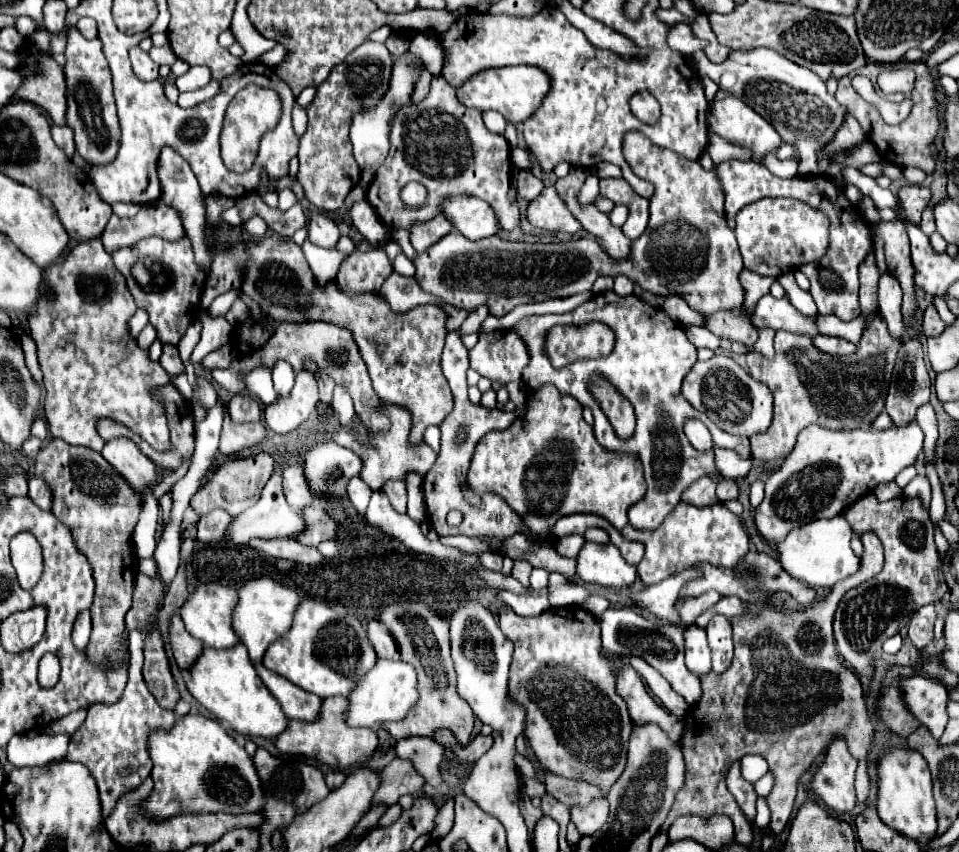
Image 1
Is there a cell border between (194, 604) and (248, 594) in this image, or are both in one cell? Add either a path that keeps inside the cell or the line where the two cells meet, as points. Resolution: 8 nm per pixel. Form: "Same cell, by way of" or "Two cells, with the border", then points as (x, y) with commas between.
Two cells, with the border (237, 587), (237, 602), (235, 603), (234, 609), (232, 610), (231, 625), (233, 626), (235, 633), (238, 635), (239, 643)

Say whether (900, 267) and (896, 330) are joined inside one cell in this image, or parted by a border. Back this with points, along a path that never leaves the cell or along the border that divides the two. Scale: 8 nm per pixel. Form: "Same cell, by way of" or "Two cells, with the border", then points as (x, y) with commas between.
Two cells, with the border (888, 273), (892, 274), (892, 276), (895, 276), (898, 279), (898, 282), (900, 282), (900, 286), (902, 287), (902, 314), (905, 327), (907, 328)

